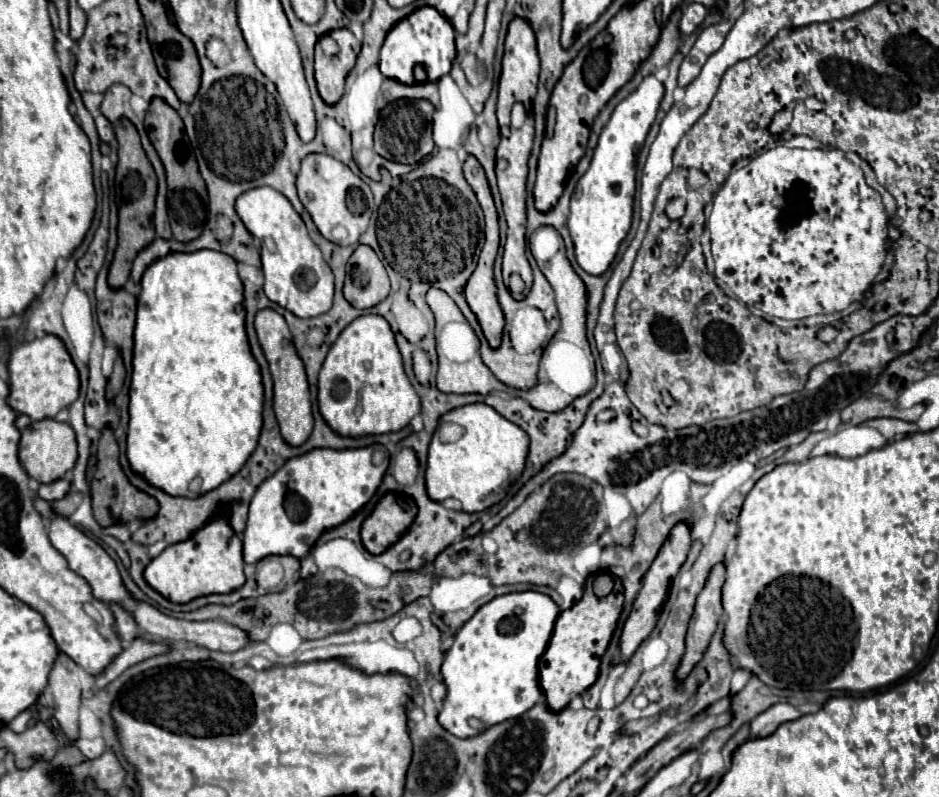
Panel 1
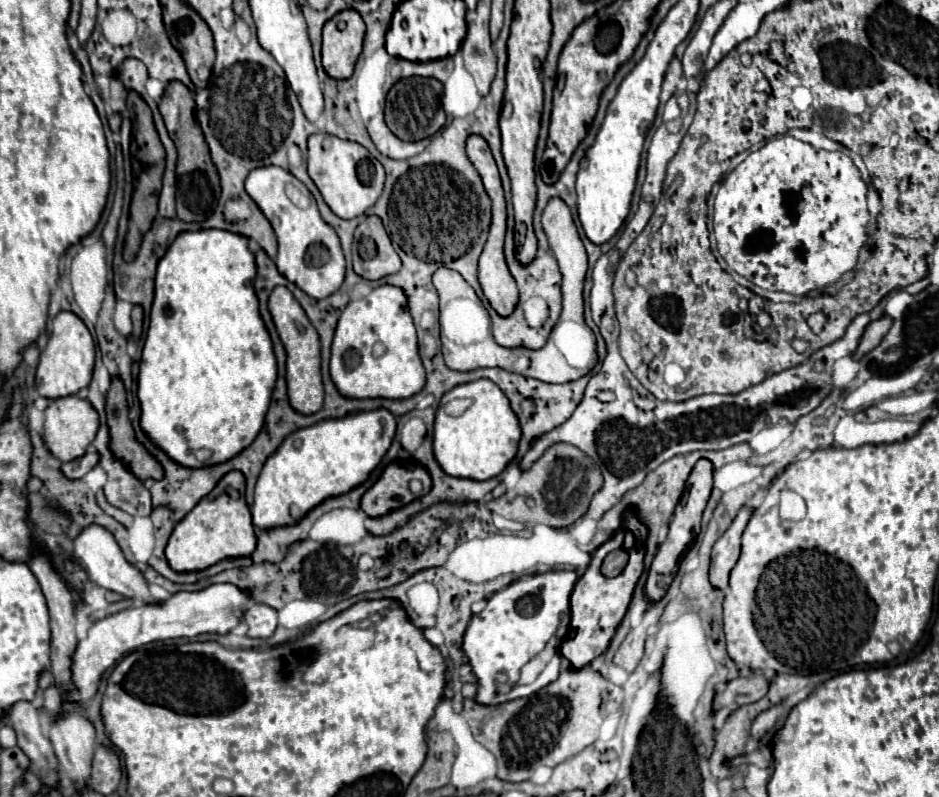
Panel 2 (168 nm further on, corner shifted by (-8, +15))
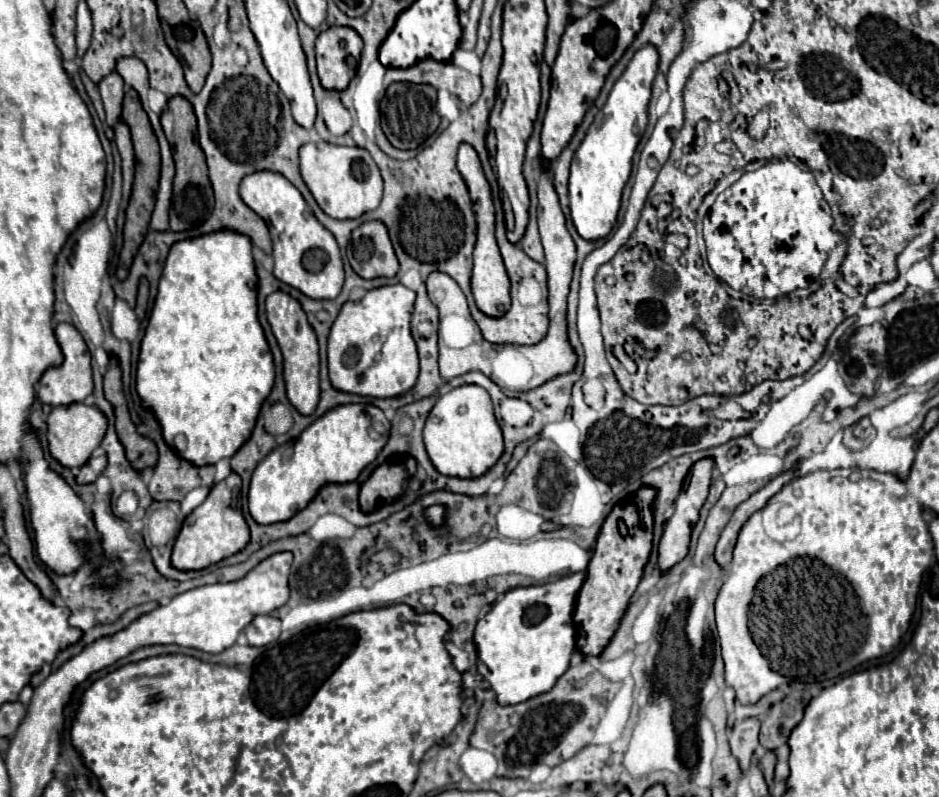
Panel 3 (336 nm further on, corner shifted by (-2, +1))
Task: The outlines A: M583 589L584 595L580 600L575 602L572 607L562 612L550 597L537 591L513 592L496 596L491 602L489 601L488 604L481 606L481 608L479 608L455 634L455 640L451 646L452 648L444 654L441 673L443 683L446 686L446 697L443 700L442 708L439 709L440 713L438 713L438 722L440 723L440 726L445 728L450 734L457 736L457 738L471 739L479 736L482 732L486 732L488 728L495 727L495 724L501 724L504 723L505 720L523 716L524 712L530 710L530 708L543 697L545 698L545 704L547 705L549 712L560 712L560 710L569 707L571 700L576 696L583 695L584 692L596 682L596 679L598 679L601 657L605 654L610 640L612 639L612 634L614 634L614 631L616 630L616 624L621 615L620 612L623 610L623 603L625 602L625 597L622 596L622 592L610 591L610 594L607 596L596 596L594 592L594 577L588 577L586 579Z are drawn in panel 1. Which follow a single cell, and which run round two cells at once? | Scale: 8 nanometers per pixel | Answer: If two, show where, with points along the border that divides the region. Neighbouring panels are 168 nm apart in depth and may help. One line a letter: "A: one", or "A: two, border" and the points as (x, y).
A: two, border (560, 611), (555, 619), (547, 646), (537, 663), (538, 684), (543, 696)

